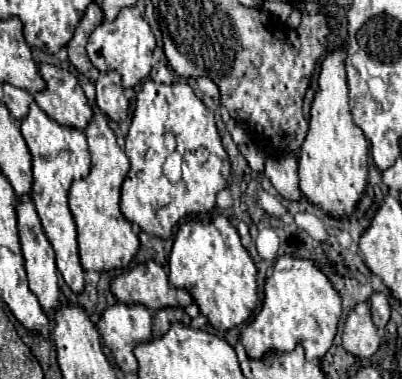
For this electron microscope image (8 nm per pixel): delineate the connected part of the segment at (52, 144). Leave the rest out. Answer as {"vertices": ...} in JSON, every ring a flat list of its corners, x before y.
{"vertices":[[36,103,30,105,28,117,22,121,22,137,32,155,32,191,30,197,40,215,42,227,56,251,56,267,64,275,66,285,80,293,84,289,84,269,78,257,76,243,76,223,68,209,68,191,74,179,88,177,90,173,90,153,86,145,86,135,78,129,64,127,50,119]]}

